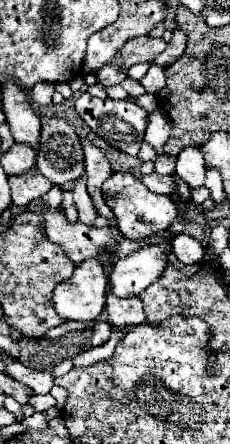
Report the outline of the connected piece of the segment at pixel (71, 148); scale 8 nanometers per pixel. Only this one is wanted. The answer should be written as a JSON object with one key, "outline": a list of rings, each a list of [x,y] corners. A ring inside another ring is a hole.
{"outline":[[[49,117],[43,123],[37,147],[37,169],[55,185],[75,181],[85,173],[81,141],[65,119]]]}

